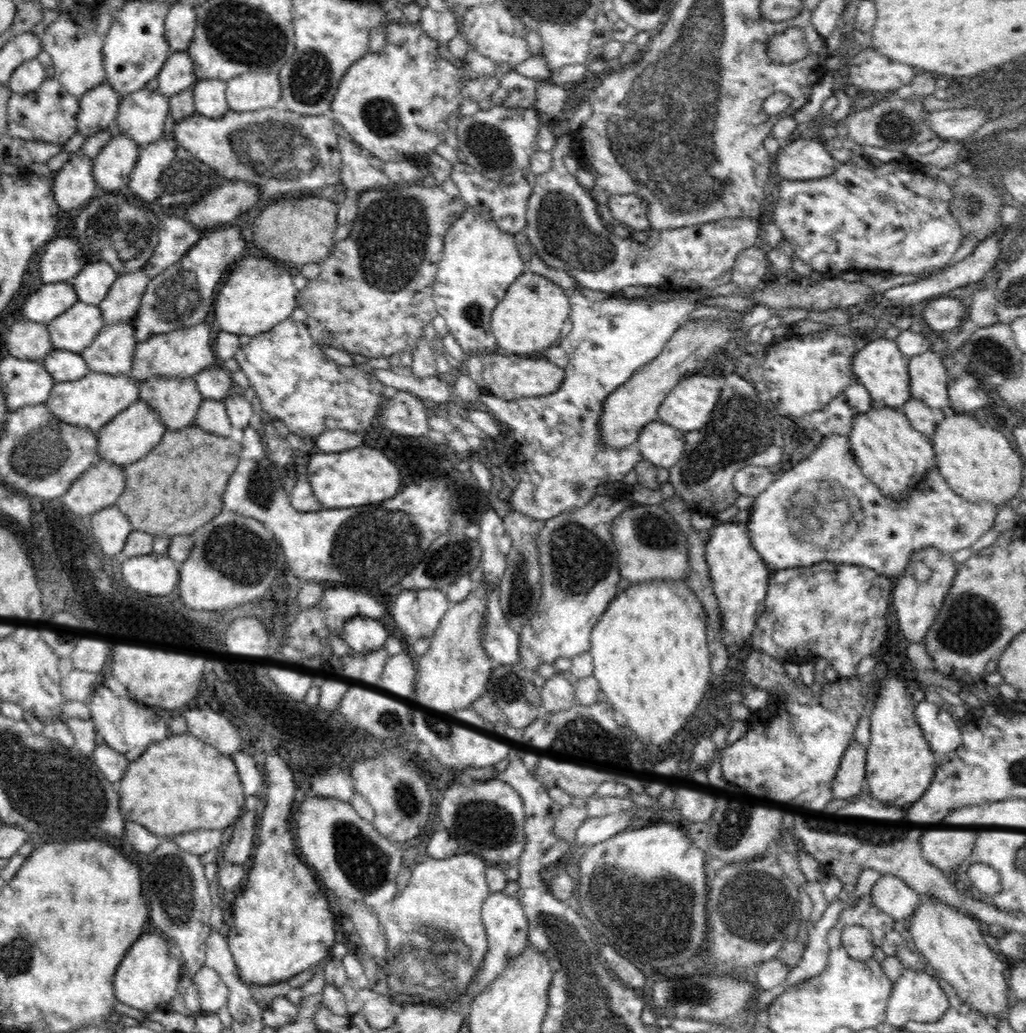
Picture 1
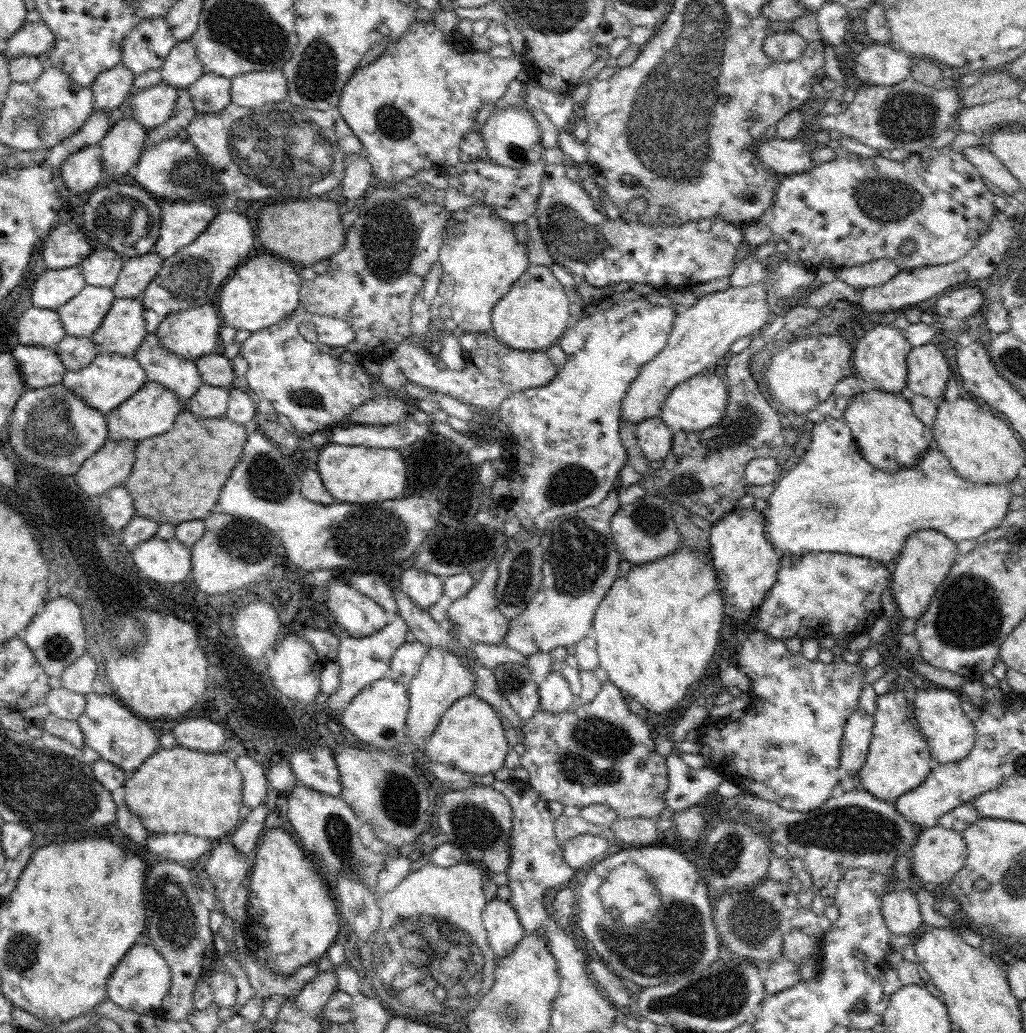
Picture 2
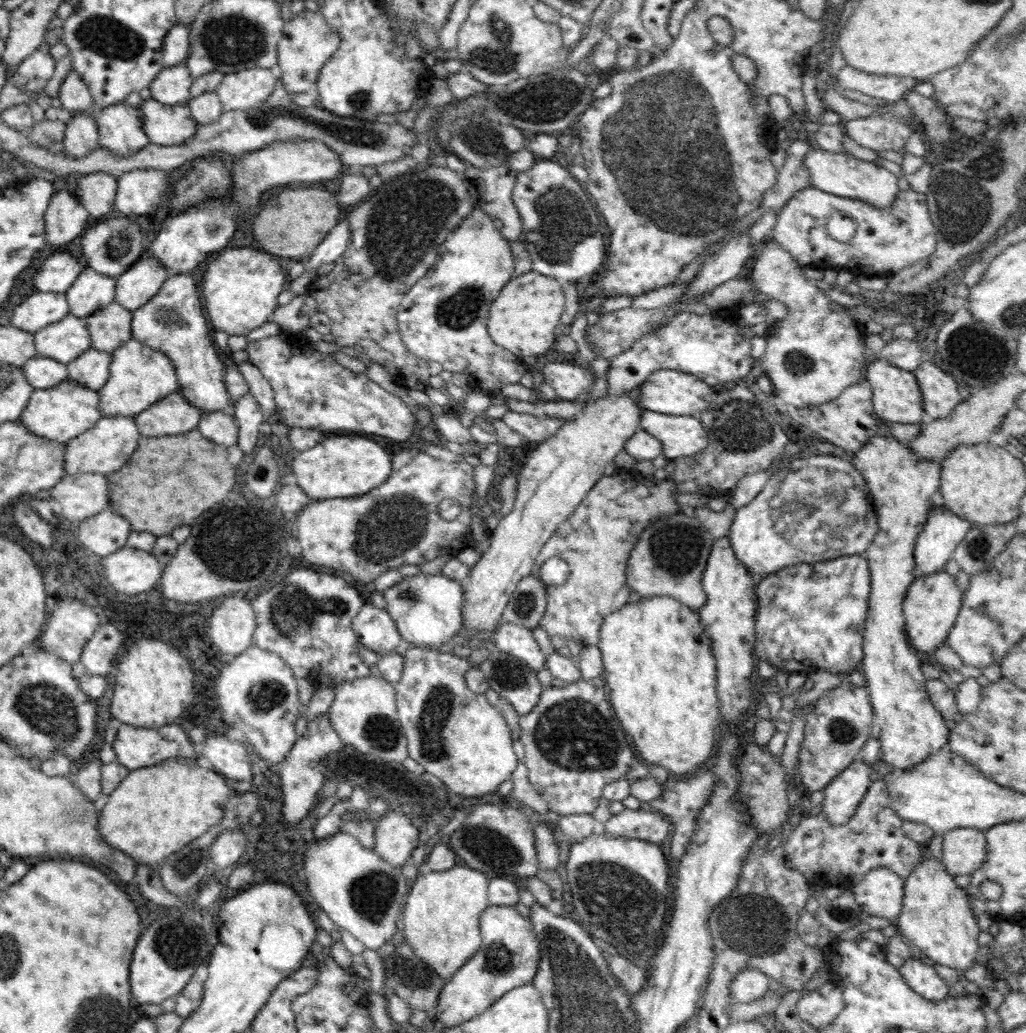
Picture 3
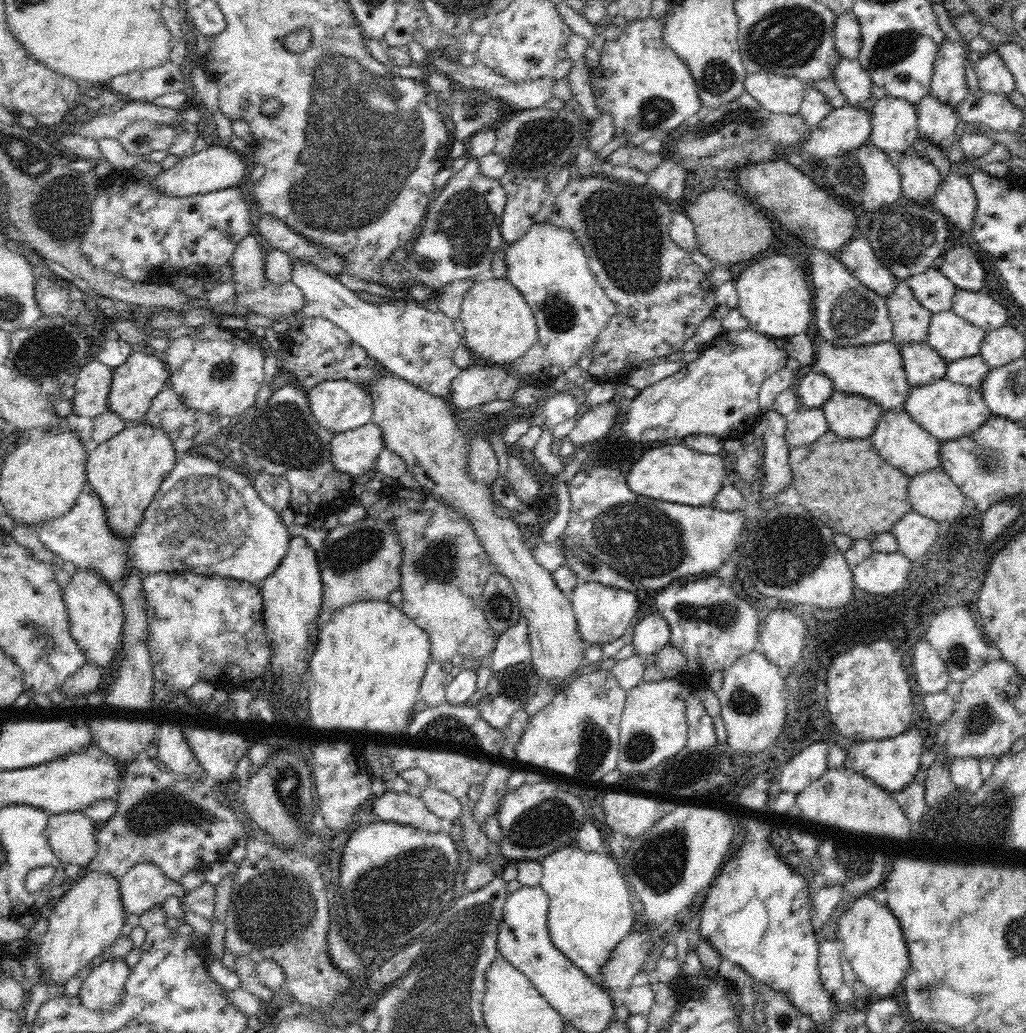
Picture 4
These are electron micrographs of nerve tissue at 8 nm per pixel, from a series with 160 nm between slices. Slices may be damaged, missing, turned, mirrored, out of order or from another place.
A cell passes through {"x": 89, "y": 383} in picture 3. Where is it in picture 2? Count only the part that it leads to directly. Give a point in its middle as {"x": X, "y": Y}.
{"x": 123, "y": 330}

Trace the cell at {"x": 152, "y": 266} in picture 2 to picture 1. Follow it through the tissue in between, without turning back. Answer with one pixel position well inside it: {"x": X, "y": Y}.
{"x": 121, "y": 304}

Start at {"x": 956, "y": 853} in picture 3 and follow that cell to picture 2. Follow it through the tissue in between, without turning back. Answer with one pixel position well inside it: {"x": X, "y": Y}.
{"x": 939, "y": 853}

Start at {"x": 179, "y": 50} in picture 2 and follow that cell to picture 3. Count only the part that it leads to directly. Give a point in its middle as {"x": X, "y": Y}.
{"x": 172, "y": 86}

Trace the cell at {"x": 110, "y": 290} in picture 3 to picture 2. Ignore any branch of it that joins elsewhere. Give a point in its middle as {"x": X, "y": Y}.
{"x": 101, "y": 269}

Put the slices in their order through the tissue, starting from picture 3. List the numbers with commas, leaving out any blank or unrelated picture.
3, 4, 1, 2

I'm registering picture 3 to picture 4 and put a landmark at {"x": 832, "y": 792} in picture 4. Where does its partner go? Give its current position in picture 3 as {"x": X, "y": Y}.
{"x": 190, "y": 770}

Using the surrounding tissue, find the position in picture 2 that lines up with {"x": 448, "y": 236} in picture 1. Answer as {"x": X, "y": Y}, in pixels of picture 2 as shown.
{"x": 449, "y": 233}

